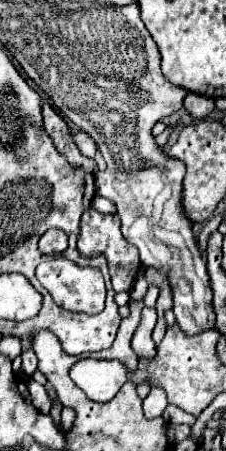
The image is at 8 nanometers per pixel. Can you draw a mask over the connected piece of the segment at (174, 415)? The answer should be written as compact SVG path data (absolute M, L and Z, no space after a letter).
M168 404L162 416L165 421L172 424L188 424L189 426L193 426L196 422L196 417L184 412L174 404Z

